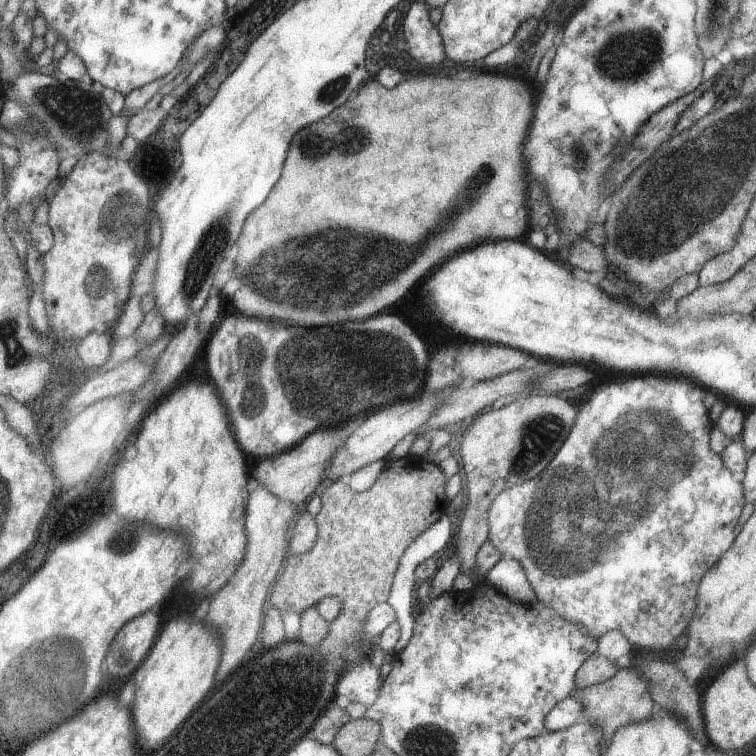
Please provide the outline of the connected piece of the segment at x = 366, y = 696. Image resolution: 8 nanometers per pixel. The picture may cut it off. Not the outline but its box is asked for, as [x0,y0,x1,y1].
[336,659,384,707]

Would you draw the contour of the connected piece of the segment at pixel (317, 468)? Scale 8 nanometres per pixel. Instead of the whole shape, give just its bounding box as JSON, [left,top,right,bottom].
[252,424,348,504]

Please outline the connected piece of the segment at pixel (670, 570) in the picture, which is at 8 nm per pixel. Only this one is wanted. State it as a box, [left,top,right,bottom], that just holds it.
[489,374,746,652]

